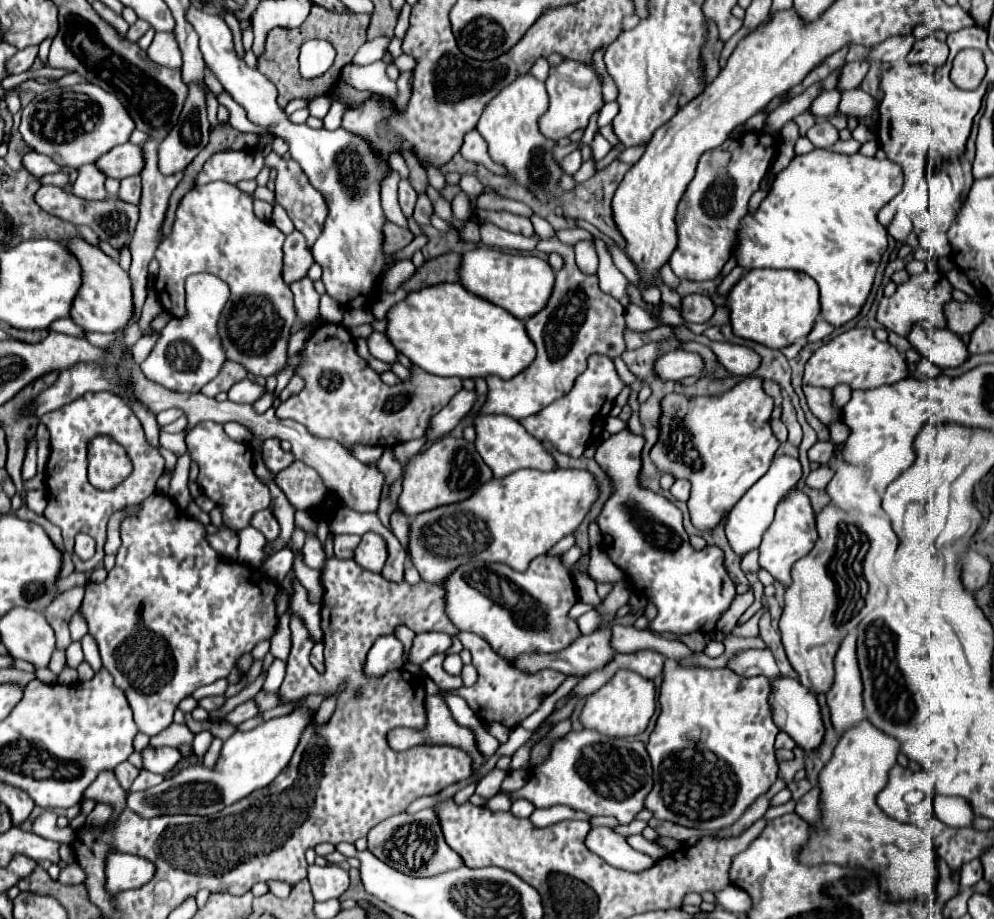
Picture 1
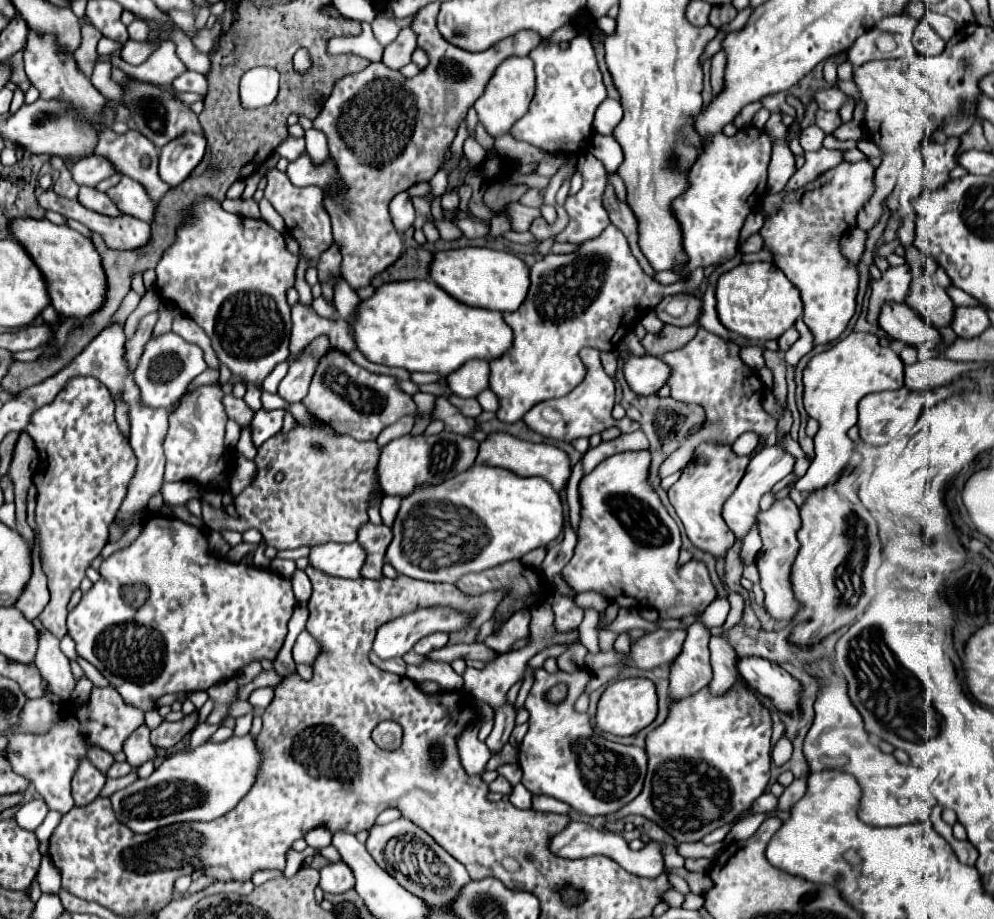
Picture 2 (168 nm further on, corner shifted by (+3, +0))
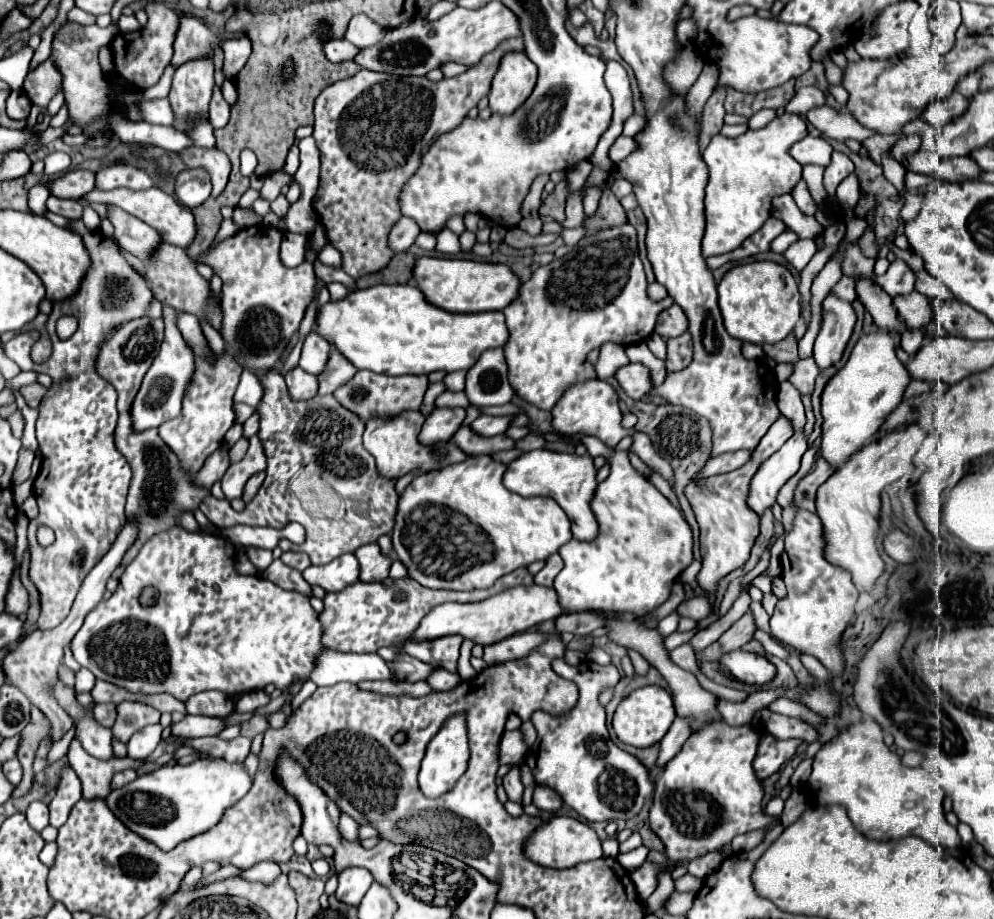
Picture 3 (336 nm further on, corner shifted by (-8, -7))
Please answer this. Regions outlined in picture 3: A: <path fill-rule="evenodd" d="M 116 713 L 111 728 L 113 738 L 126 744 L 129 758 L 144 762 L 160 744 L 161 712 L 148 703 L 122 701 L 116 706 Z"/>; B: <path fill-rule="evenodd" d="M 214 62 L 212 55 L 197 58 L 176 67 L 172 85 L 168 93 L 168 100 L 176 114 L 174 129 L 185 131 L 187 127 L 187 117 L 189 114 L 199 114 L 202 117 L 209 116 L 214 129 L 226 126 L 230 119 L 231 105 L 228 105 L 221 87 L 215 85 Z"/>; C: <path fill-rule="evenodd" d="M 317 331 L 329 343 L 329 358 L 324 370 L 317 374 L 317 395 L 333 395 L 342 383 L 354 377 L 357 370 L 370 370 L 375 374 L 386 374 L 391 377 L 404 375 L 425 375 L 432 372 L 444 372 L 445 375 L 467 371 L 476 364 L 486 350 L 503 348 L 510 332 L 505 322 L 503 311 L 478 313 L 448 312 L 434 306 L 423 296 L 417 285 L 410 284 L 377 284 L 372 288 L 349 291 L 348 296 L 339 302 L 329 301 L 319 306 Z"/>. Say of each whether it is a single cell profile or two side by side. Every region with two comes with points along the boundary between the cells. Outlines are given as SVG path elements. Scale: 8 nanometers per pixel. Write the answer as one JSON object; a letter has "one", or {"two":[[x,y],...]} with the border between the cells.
{"A":{"two":[[158,724],[148,724],[139,729],[126,744]]},"B":{"two":[[215,85],[211,89],[207,107],[208,115]]},"C":{"two":[[329,343],[332,343],[357,369]]}}

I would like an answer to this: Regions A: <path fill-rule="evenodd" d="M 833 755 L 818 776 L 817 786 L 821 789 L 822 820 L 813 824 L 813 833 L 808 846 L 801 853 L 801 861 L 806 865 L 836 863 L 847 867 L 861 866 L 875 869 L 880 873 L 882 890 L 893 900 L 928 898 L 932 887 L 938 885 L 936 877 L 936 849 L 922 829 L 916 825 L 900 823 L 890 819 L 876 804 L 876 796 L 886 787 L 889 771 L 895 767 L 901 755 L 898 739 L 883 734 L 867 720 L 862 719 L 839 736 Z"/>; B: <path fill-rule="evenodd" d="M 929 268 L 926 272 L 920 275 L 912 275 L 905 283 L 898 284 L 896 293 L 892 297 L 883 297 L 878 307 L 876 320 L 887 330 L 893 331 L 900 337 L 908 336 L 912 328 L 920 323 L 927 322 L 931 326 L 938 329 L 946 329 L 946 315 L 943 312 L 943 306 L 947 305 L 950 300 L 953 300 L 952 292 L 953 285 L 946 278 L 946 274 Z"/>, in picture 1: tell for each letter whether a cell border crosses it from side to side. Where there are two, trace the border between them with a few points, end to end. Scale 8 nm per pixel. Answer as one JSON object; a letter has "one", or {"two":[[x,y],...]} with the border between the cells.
{"A":"one","B":"one"}

